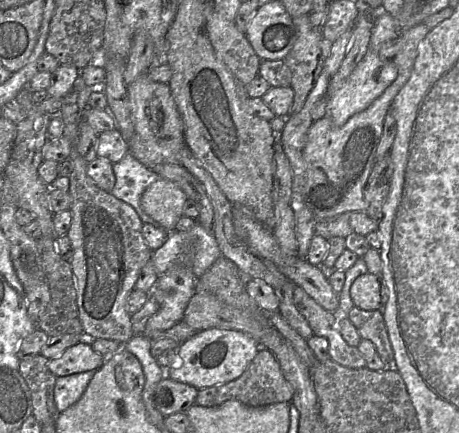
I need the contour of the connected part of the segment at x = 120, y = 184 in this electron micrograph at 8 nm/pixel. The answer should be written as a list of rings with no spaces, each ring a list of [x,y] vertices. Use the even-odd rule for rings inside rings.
[[[129,153],[113,163],[113,172],[116,182],[110,194],[131,205],[144,224],[157,226],[155,220],[143,211],[141,197],[149,185],[161,178],[160,175]]]

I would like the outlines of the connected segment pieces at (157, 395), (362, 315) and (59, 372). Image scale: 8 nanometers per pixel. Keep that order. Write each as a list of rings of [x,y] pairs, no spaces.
[[[169,377],[159,381],[154,392],[154,404],[164,416],[186,412],[196,402],[198,389]]]
[[[354,306],[347,317],[358,330],[361,338],[371,341],[382,360],[391,366],[394,352],[382,311],[362,310]]]
[[[85,337],[60,356],[50,359],[48,368],[51,373],[56,377],[62,377],[100,368],[106,359],[91,347],[91,342],[94,340],[96,339]]]

